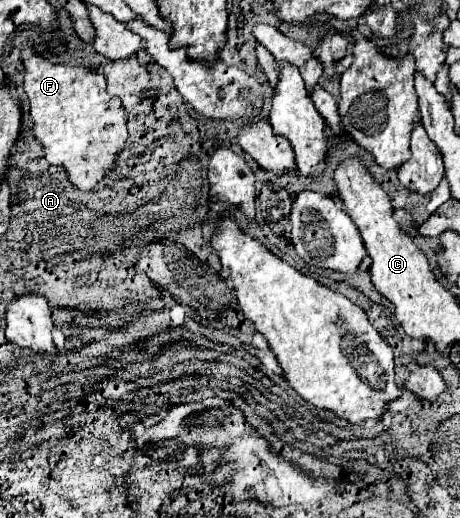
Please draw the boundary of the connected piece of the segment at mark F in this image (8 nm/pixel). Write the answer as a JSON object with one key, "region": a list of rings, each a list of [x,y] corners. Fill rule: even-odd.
{"region":[[[27,41],[21,47],[21,59],[25,63],[23,89],[31,103],[33,131],[45,145],[45,159],[51,165],[65,167],[75,187],[93,191],[97,181],[111,171],[115,155],[127,139],[127,113],[121,101],[107,93],[107,79],[95,67],[49,63],[43,55],[37,55]]]}

